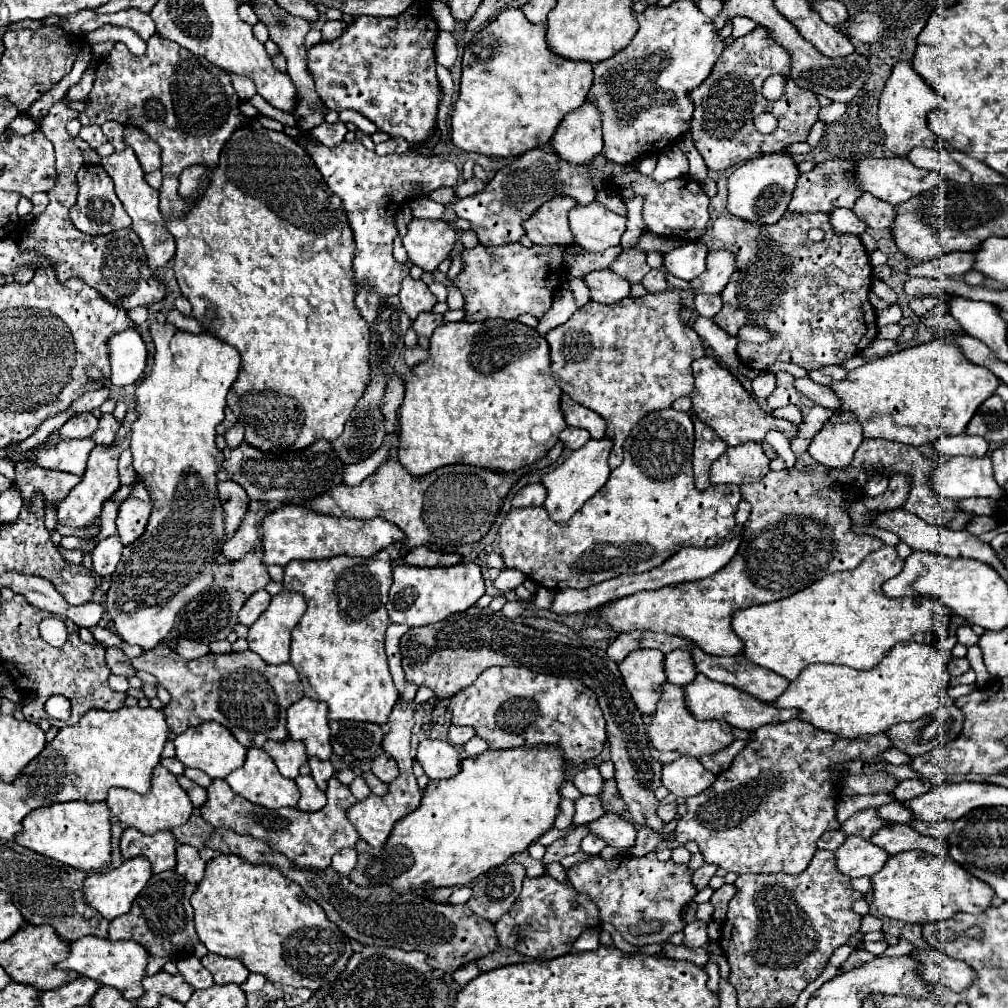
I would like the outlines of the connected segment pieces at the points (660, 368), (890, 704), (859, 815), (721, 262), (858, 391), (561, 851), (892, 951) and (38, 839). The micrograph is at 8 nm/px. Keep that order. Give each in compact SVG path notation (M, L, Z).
M675 289L661 293L647 293L645 297L625 297L613 305L589 301L577 309L571 319L551 329L545 339L551 347L551 375L563 393L577 403L597 411L607 421L605 437L613 441L609 467L615 469L623 461L623 443L631 429L649 413L671 407L679 397L687 397L695 387L691 363L705 355L701 337L681 319L681 293Z
M901 641L869 671L857 671L843 665L809 665L789 683L787 691L773 705L797 707L801 709L799 719L845 739L875 735L901 721L921 719L941 707L941 699L951 679L947 669L949 659L951 653L941 651L935 645Z
M869 807L869 809L863 809L863 811L853 813L845 823L841 823L839 829L845 835L859 835L859 837L871 839L873 833L879 831L881 827L885 827L885 825L889 825L889 821L881 819L875 807Z
M727 249L707 253L707 269L699 275L693 285L699 293L721 293L731 273L735 271L735 255Z
M933 339L929 343L903 349L899 353L871 359L863 367L849 371L849 379L831 385L835 393L843 399L839 411L855 413L857 421L863 427L865 437L883 437L889 441L905 443L905 445L925 445L935 443L941 435L959 435L965 431L969 419L975 415L977 407L989 399L997 387L999 379L985 367L979 367L965 359L961 349L951 339Z
M579 825L575 831L571 831L567 837L557 839L555 843L551 843L547 847L547 853L543 857L543 863L553 863L553 861L561 861L567 855L573 855L579 851L579 843L581 839L589 833L589 829L585 825Z
M899 939L899 942L896 945L894 946L889 945L889 947L886 949L885 953L883 953L882 956L888 956L888 957L901 956L909 954L913 949L914 946L907 940Z
M83 801L57 803L31 811L23 819L23 831L15 841L45 857L57 859L79 871L95 871L111 863L111 811L105 801L89 805Z

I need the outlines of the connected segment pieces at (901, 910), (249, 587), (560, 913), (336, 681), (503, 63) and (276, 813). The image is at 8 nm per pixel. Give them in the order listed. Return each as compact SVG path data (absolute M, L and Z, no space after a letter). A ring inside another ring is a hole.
M907 851L889 857L885 867L871 877L873 903L883 917L903 923L937 923L951 919L955 913L979 913L991 907L993 889L969 875L951 857L937 857L923 851Z
M261 549L249 551L249 555L245 555L243 559L219 565L213 587L209 587L209 591L205 591L201 599L199 597L193 599L193 603L189 603L189 607L185 607L185 611L181 611L181 615L177 617L177 627L175 627L177 635L191 641L203 641L205 645L225 639L239 623L237 619L239 609L255 591L263 589L267 583L269 583L269 573L261 563Z
M549 875L527 877L517 903L495 923L499 945L533 959L555 959L573 949L575 939L589 925L599 925L599 907L589 895L579 893L571 883L561 883Z
M387 549L377 551L373 557L335 555L321 561L289 561L283 587L285 591L301 593L307 601L307 611L291 633L291 665L301 675L305 695L315 701L325 701L329 705L329 719L371 721L383 725L397 703L397 687L385 653L385 631L389 627L385 605L391 587L391 557Z
M505 9L499 13L499 17L495 21L491 21L485 29L481 29L473 39L471 43L467 45L465 49L465 55L463 55L463 77L461 77L461 89L459 89L459 99L453 107L453 113L451 113L451 141L463 149L463 151L473 151L473 153L481 153L481 155L487 155L487 157L517 157L525 151L531 151L539 145L547 145L549 139L553 137L555 129L559 127L561 119L575 111L579 105L585 103L587 99L587 93L593 85L593 65L591 63L585 63L585 61L571 61L571 59L563 59L561 55L553 53L551 47L547 45L547 39L545 39L545 25L533 25L521 9Z
M333 777L333 785L327 787L327 805L315 813L303 813L297 807L267 809L235 795L225 779L213 779L207 789L207 801L195 807L193 813L203 817L215 829L233 829L237 835L251 835L255 839L265 841L273 851L287 855L301 869L323 871L331 865L331 857L339 849L345 849L345 847L355 849L359 841L355 827L347 819L347 809L355 803L357 801L353 799L353 793L349 791L349 787L337 781L335 777Z

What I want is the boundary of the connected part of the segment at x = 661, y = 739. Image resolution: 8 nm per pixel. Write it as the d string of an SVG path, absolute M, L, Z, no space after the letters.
M669 681L663 683L663 687L661 687L657 711L655 711L651 725L649 725L649 737L651 737L651 743L655 749L679 751L681 755L689 755L689 757L701 757L705 753L715 753L733 741L731 725L727 721L723 721L723 719L707 719L707 721L695 719L691 715L691 711L687 709L685 689L681 685L673 685Z

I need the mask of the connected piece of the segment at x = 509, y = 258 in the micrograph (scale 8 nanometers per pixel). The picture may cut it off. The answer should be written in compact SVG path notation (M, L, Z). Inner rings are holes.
M509 243L501 247L465 249L461 253L463 271L457 275L455 285L463 293L465 321L485 321L485 319L517 319L519 315L533 315L541 319L553 301L553 291L565 281L565 251L569 245L549 245L549 247L523 247L521 243Z

